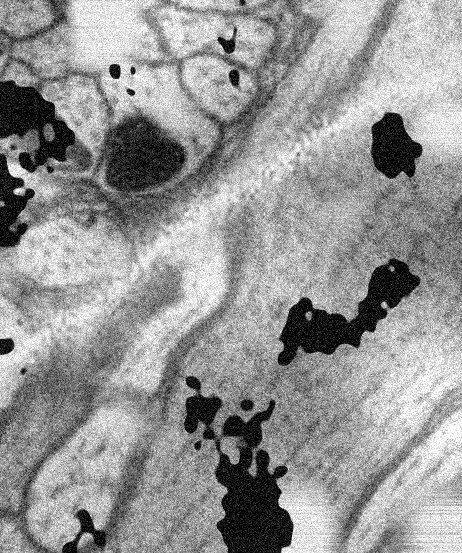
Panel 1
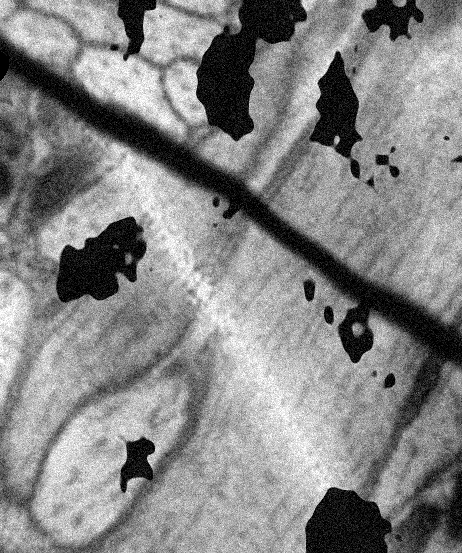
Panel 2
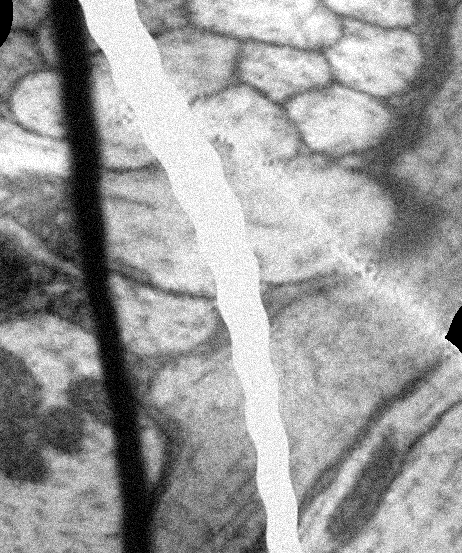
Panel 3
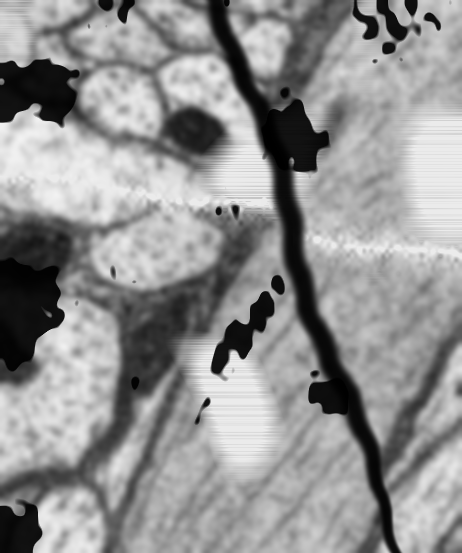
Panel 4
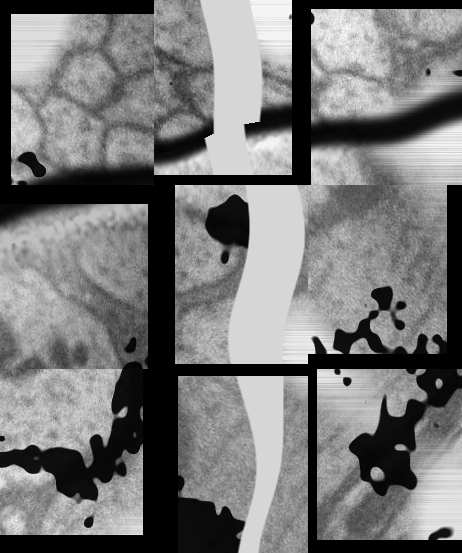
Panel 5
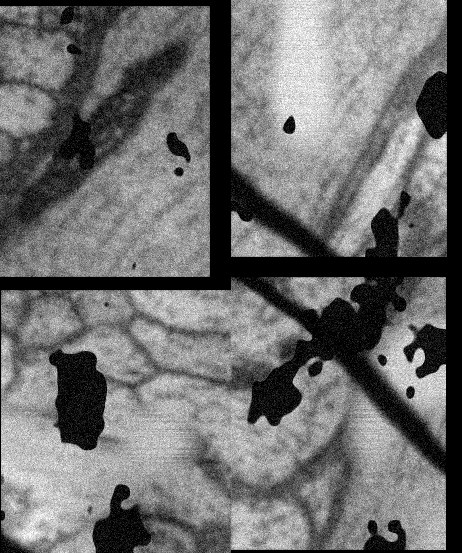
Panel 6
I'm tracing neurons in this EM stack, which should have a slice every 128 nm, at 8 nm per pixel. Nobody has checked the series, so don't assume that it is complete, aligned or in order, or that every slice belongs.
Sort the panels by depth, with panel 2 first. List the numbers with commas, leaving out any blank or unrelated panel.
2, 1, 4, 6, 5, 3

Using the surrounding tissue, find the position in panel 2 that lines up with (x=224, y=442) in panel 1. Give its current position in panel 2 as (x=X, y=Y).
(x=242, y=435)

